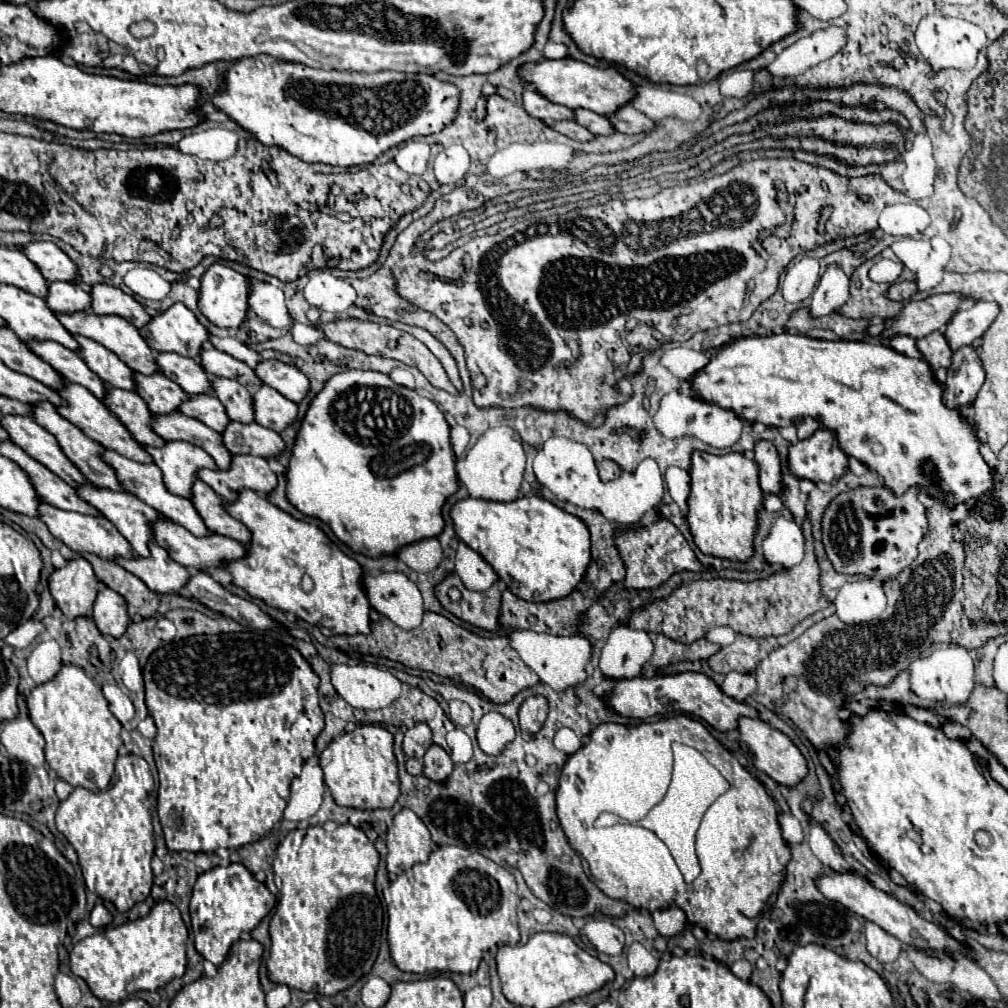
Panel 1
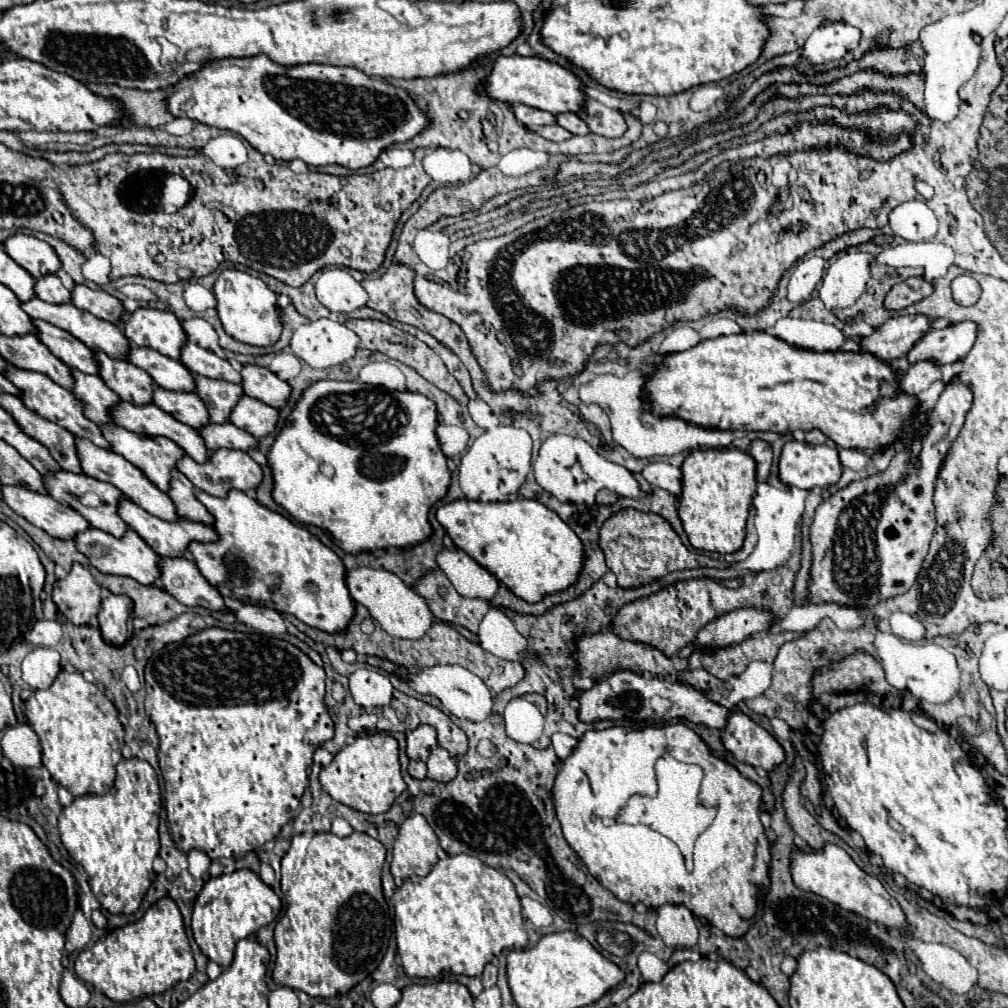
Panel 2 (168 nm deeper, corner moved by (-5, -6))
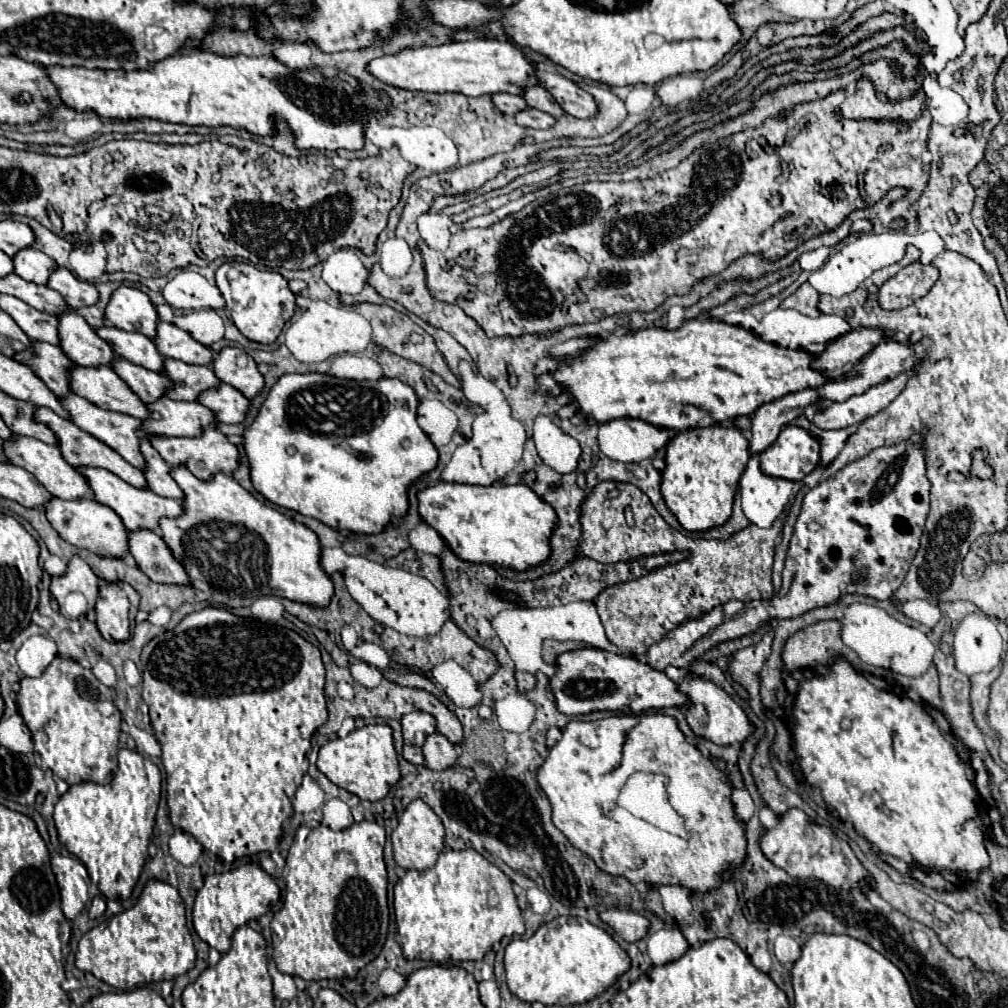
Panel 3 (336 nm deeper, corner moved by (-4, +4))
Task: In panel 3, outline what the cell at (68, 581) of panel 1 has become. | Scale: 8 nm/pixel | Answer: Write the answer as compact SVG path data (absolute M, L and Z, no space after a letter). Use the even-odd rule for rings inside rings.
M73 557L69 561L67 571L61 577L53 577L51 593L59 601L61 611L65 611L65 597L71 594L84 596L87 601L87 612L94 609L97 599L97 575L91 571L87 561L81 557Z

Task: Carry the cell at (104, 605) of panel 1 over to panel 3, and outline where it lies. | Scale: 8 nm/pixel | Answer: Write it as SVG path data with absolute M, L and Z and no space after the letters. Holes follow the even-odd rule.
M103 583L95 605L99 633L107 641L127 641L131 635L129 621L129 597L117 583Z

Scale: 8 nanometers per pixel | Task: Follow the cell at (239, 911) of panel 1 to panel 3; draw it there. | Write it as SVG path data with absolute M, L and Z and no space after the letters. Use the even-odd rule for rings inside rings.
M247 863L227 873L215 873L205 877L205 885L197 891L193 905L193 929L209 947L225 953L231 947L233 931L241 925L247 925L251 919L265 915L277 901L279 887L273 877L267 875L259 865Z

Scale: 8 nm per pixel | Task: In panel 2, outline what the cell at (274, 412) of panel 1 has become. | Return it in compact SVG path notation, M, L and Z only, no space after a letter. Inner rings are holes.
M246 395L234 405L230 411L232 425L248 431L254 437L264 437L270 431L274 431L278 421L278 411L274 407L268 407L266 403L260 403L256 399L248 399Z

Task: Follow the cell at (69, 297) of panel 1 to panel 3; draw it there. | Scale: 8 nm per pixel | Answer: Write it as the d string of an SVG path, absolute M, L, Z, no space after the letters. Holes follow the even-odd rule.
M29 247L29 249L21 249L15 257L15 273L19 277L23 277L25 281L33 281L37 285L47 285L47 277L51 277L51 273L55 271L55 261L51 261L51 257L47 257L43 251Z

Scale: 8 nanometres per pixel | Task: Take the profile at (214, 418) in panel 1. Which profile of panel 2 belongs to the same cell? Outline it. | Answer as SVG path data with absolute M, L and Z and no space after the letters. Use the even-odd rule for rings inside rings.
M154 387L152 403L164 413L172 415L176 421L194 429L210 423L204 403L200 403L200 397L192 391L168 391L162 387Z

